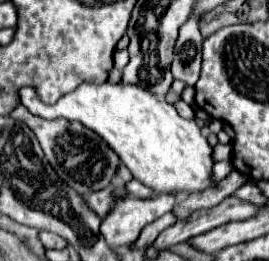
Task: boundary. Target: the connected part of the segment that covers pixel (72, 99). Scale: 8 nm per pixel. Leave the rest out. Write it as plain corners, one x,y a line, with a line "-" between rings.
109,80
101,84
83,82
73,92
61,96
55,104
45,104
31,86
21,88
19,94
25,108
41,118
65,118
69,122
81,122
85,128
97,132
115,150
131,174
157,194
193,194
213,186
211,146
197,122
181,118
173,104
157,98
141,86
123,82
115,84

